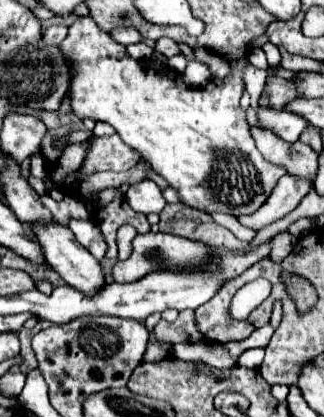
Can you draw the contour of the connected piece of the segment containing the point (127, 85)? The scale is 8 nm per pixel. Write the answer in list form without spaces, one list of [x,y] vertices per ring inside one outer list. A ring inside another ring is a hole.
[[[78,17],[74,21],[60,49],[74,71],[72,89],[68,95],[72,111],[80,119],[90,117],[94,121],[110,123],[126,145],[140,151],[142,159],[146,159],[152,169],[168,181],[170,187],[178,189],[184,205],[200,211],[230,213],[234,217],[252,215],[266,203],[278,179],[286,173],[282,165],[266,161],[256,149],[250,125],[240,107],[240,95],[244,91],[242,69],[246,61],[232,61],[230,77],[218,79],[218,83],[210,81],[204,89],[192,89],[182,83],[178,73],[166,67],[144,67],[144,61],[130,59],[124,51],[124,45],[118,45],[110,33],[102,31],[90,17]]]

